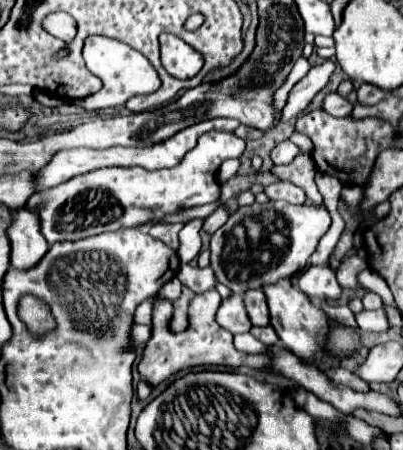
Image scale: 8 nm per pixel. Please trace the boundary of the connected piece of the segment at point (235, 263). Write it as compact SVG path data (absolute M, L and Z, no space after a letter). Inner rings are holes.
M271 200L267 204L255 202L251 206L241 206L211 238L211 268L215 278L235 294L289 278L307 266L309 256L329 226L331 216L323 204L293 206Z

